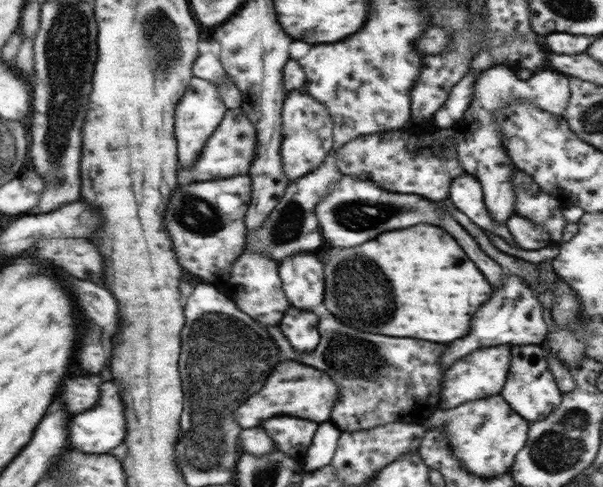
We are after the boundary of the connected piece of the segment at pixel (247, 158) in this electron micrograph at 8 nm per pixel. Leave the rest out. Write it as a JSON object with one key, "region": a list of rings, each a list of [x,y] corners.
{"region":[[[242,107],[228,109],[213,136],[209,137],[205,148],[197,157],[197,162],[189,168],[179,168],[179,178],[185,178],[189,182],[201,182],[201,180],[217,180],[217,178],[229,178],[235,175],[249,174],[249,167],[257,147],[257,130],[249,120],[249,116]]]}

